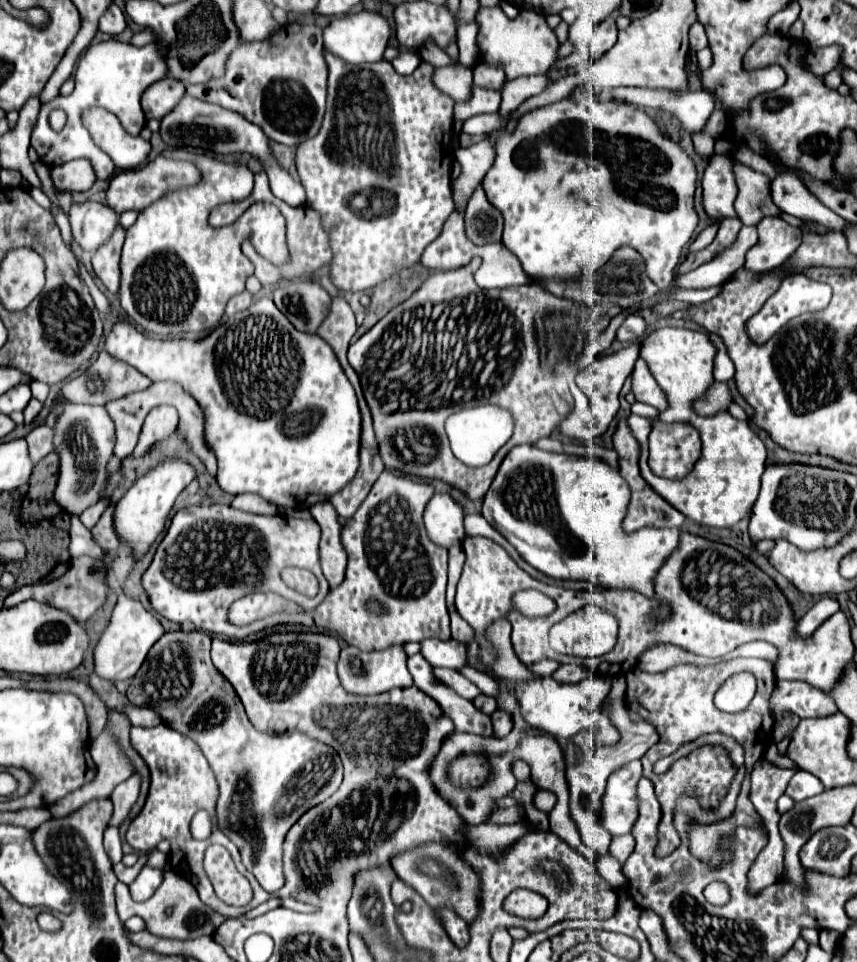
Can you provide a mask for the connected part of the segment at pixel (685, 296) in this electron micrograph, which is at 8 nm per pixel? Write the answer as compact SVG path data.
M722 284L720 286L712 286L712 288L704 288L704 290L676 290L670 294L670 298L676 298L676 300L684 300L688 304L704 304L712 298L716 298L718 294L722 292Z

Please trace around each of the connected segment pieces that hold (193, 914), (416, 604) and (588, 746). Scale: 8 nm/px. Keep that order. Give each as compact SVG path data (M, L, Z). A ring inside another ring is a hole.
M164 870L164 884L146 902L134 902L130 898L128 886L118 882L116 884L116 910L122 920L126 920L134 914L142 916L148 924L148 930L162 938L198 938L204 934L210 936L210 932L216 932L216 928L224 922L224 918L218 912L212 912L212 908L202 904L195 886L173 870Z
M396 472L380 474L364 504L344 526L344 548L348 556L344 582L330 590L324 602L314 610L314 622L324 632L338 634L348 644L360 646L362 650L380 650L392 644L421 642L426 638L451 638L450 615L444 600L448 580L448 552L428 538L422 520L422 512L432 496L434 488L428 482L416 482L414 478L406 478ZM404 540L416 540L416 548L396 548L396 544L404 544ZM416 558L424 558L424 568L416 568ZM370 600L378 604L384 600L380 606L386 612L368 610Z
M616 676L612 680L612 690L610 690L606 702L610 706L610 720L620 730L620 736L622 736L620 742L616 746L610 746L610 748L596 748L594 746L594 732L582 732L580 736L576 736L574 742L582 748L584 760L578 766L574 766L574 768L566 768L568 786L570 786L572 820L576 820L584 844L594 848L602 858L608 854L608 844L612 840L612 836L608 836L608 832L604 832L604 828L600 828L600 824L596 824L596 812L600 812L600 796L604 794L606 778L610 776L612 770L620 768L622 764L626 764L630 760L640 760L646 754L646 750L652 748L652 744L656 744L660 740L660 736L652 728L652 724L644 724L644 722L634 724L634 722L630 722L628 708L624 704L624 692L626 692L626 678L624 676Z

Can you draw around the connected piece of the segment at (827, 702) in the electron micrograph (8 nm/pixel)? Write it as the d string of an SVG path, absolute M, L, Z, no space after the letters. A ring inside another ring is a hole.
M778 680L770 698L770 712L774 722L780 724L784 716L792 714L804 718L826 718L838 712L826 692L802 680Z

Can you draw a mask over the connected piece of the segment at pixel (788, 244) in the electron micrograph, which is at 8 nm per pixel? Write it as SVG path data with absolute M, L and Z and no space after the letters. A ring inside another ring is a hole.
M762 218L758 224L758 242L746 252L746 270L766 270L782 264L800 246L800 230L780 218Z

